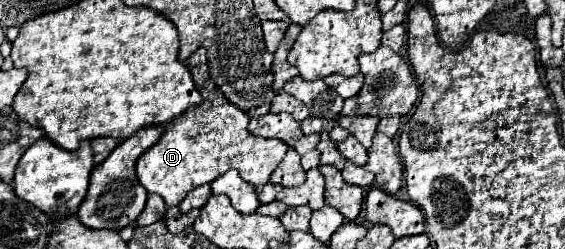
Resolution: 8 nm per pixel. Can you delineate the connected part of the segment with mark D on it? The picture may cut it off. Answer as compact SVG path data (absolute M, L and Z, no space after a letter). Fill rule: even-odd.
M198 48L186 60L186 66L192 74L196 90L202 94L202 104L192 106L184 114L174 118L174 122L166 126L162 138L154 146L150 146L136 162L136 174L140 184L150 194L162 196L166 208L176 206L184 198L184 194L194 190L194 186L208 184L230 168L236 168L242 180L254 186L266 184L288 150L284 142L256 138L248 132L250 116L232 102L228 102L220 88L208 78L204 48Z

